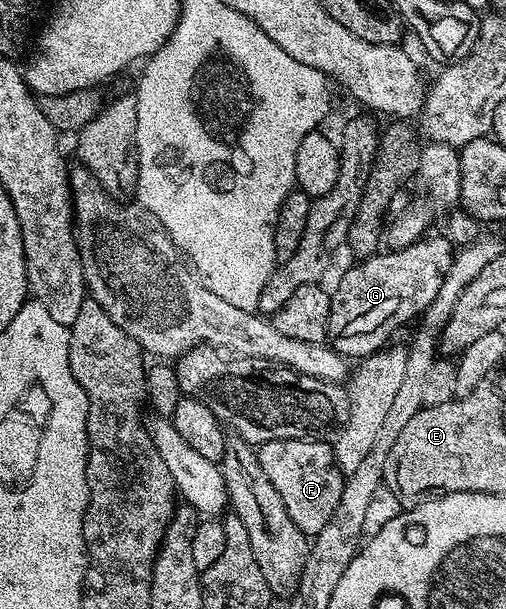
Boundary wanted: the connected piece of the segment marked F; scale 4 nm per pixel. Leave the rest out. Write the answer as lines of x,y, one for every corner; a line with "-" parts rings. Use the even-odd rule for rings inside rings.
273,439
258,446
261,471
265,473
265,479
273,487
273,491
280,496
280,501
285,505
285,511
289,513
289,519
297,523
302,533
314,535
333,519
333,511
337,511
337,503
341,503
341,491
345,474
339,469
335,461
335,450
323,439

